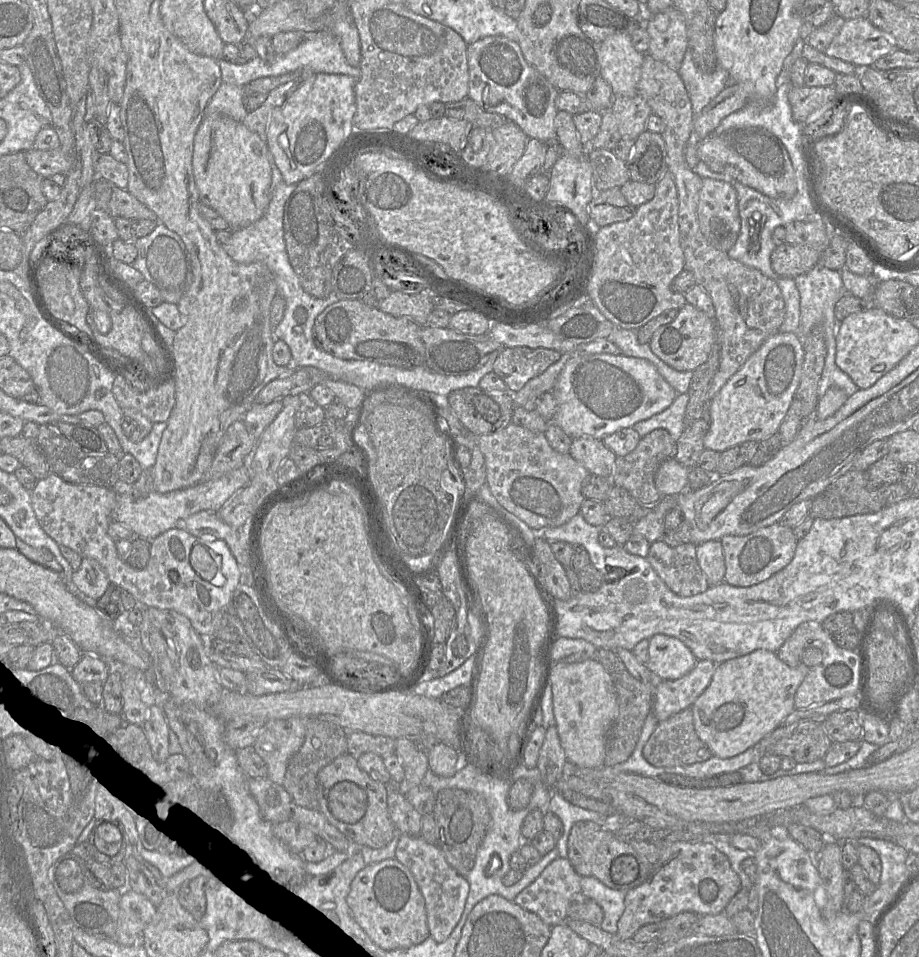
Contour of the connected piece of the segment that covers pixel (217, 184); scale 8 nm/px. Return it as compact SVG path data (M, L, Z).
M222 114L204 117L194 137L192 166L200 202L222 216L231 230L247 227L263 216L270 202L268 146L243 123Z

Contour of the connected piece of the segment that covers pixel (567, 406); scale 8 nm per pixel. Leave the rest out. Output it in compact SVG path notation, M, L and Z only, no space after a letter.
M573 353L573 357L567 362L562 372L560 373L554 388L551 391L557 400L557 412L550 419L546 420L549 424L555 424L559 426L567 435L572 439L579 437L592 437L594 439L603 440L606 436L623 428L633 428L633 426L642 420L651 418L652 416L661 413L667 409L675 400L678 393L675 389L661 376L654 364L646 359L636 358L612 354L594 354L594 355L579 355Z

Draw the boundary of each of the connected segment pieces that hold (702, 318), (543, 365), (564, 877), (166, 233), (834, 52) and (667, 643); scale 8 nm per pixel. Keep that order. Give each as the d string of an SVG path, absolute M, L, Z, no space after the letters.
M686 303L676 318L659 327L650 340L652 352L677 371L695 371L710 356L717 340L717 324L713 318L690 303Z
M525 346L505 347L493 364L495 372L508 386L508 392L520 391L531 379L561 359L559 351Z
M559 857L549 863L540 875L515 897L514 902L537 914L551 927L565 923L571 897L582 891L581 878L568 858Z
M158 222L149 235L134 239L133 244L137 256L131 266L158 288L163 302L177 305L193 280L191 257L181 237Z
M857 17L845 20L824 54L858 68L867 68L896 48L886 32L874 26L867 17Z
M655 634L649 639L647 667L656 680L675 680L689 673L697 658L690 648L678 638Z

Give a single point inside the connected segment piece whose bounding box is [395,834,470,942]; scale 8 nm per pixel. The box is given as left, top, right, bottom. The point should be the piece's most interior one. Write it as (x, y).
(445, 891)

